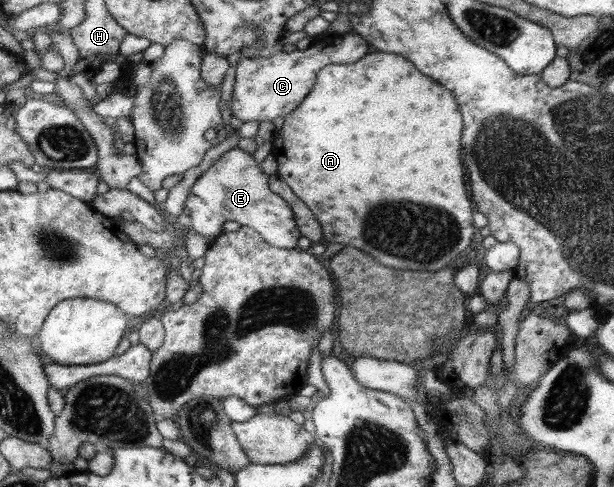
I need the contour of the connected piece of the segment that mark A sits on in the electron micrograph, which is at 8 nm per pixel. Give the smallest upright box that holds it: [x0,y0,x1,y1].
[272,51,476,271]

